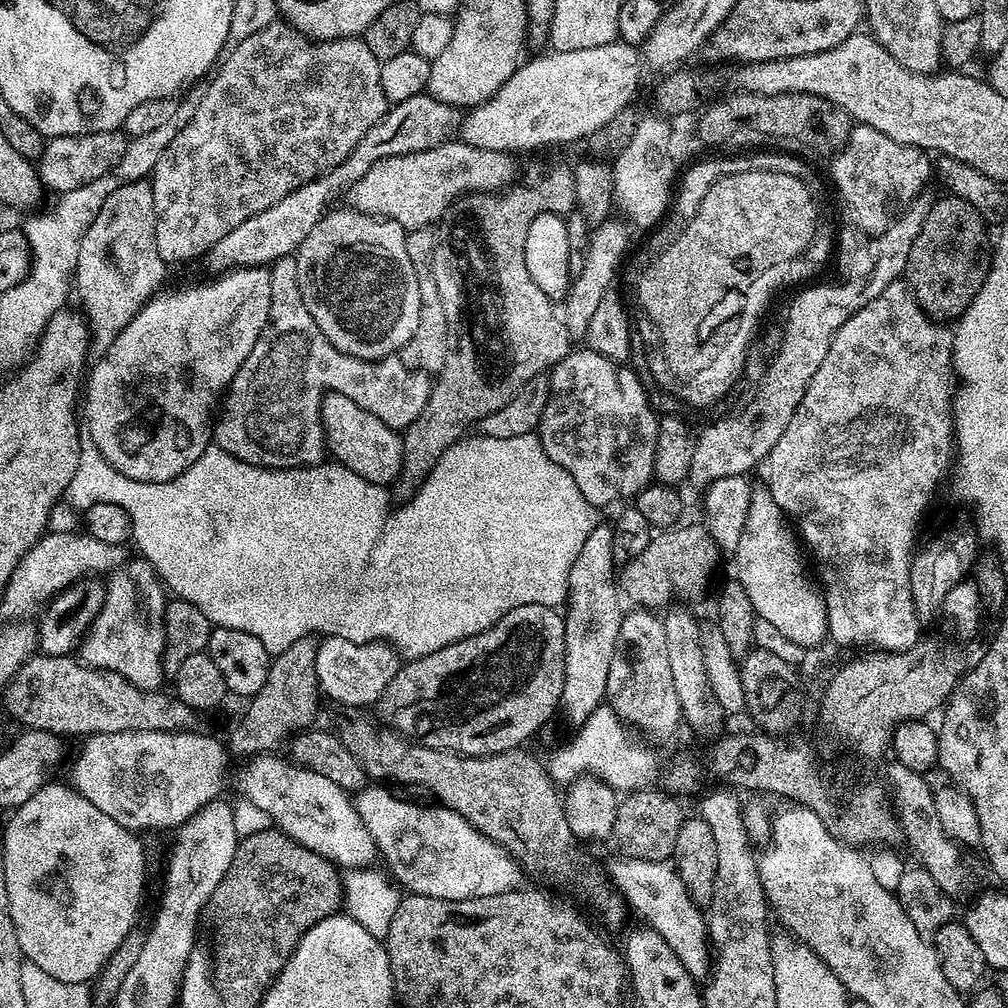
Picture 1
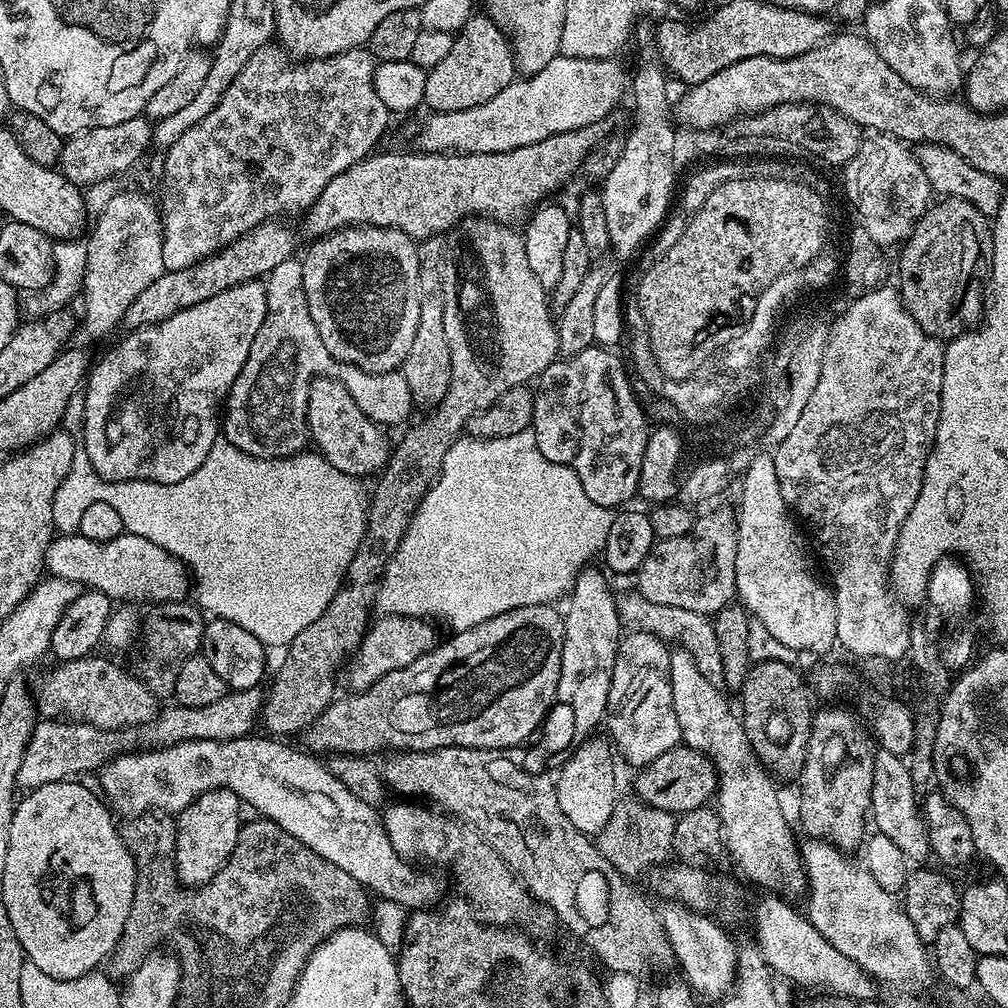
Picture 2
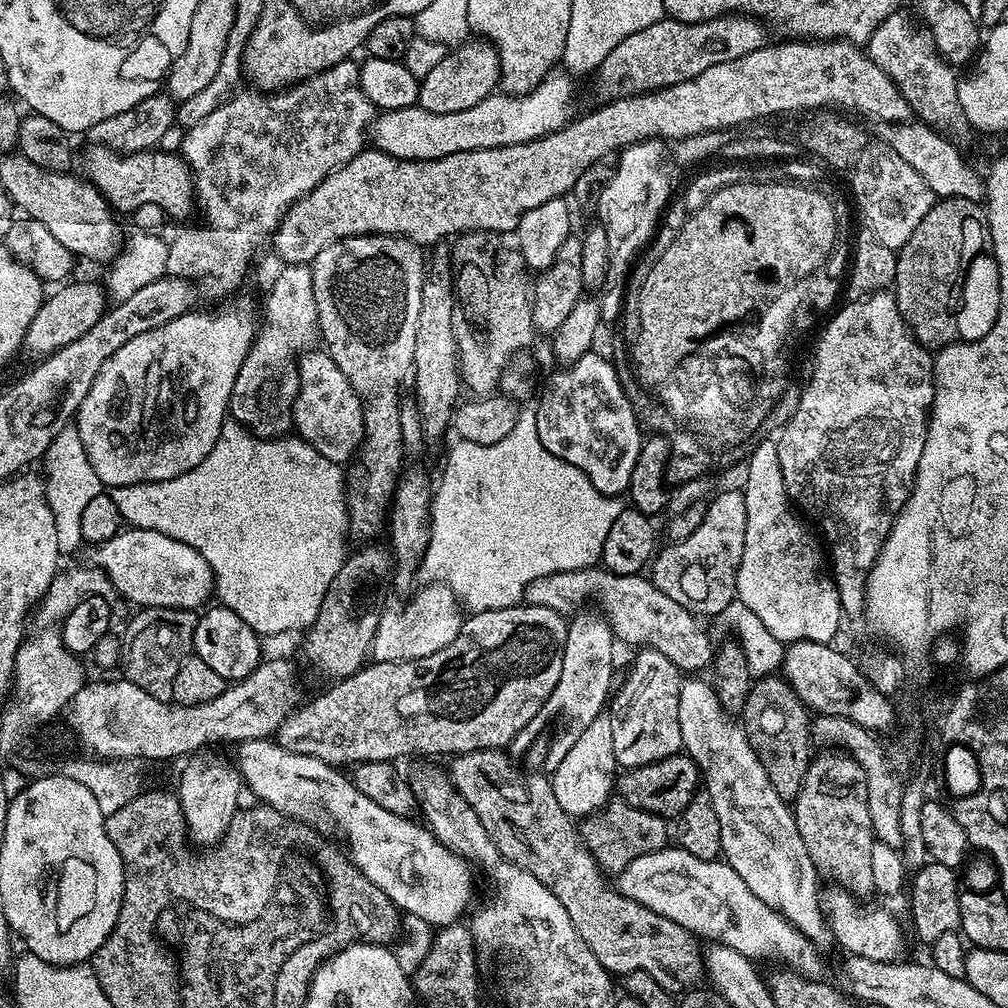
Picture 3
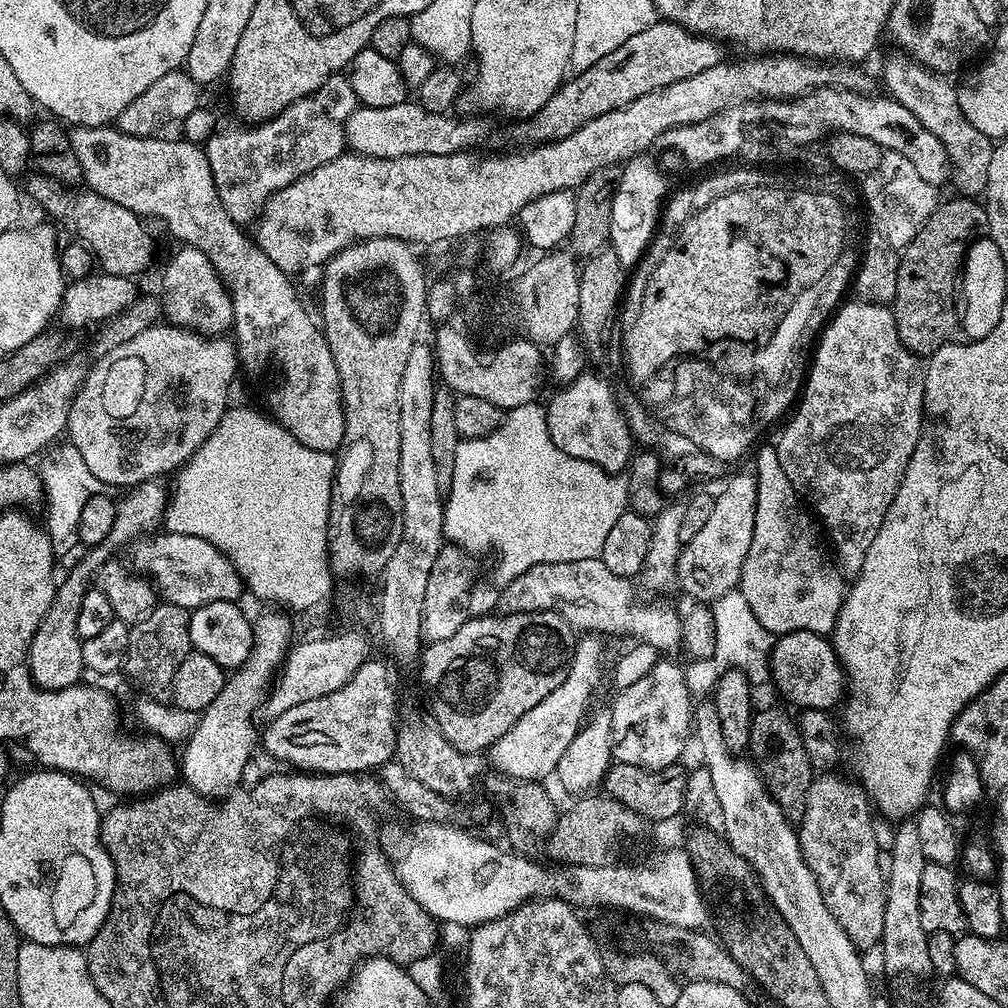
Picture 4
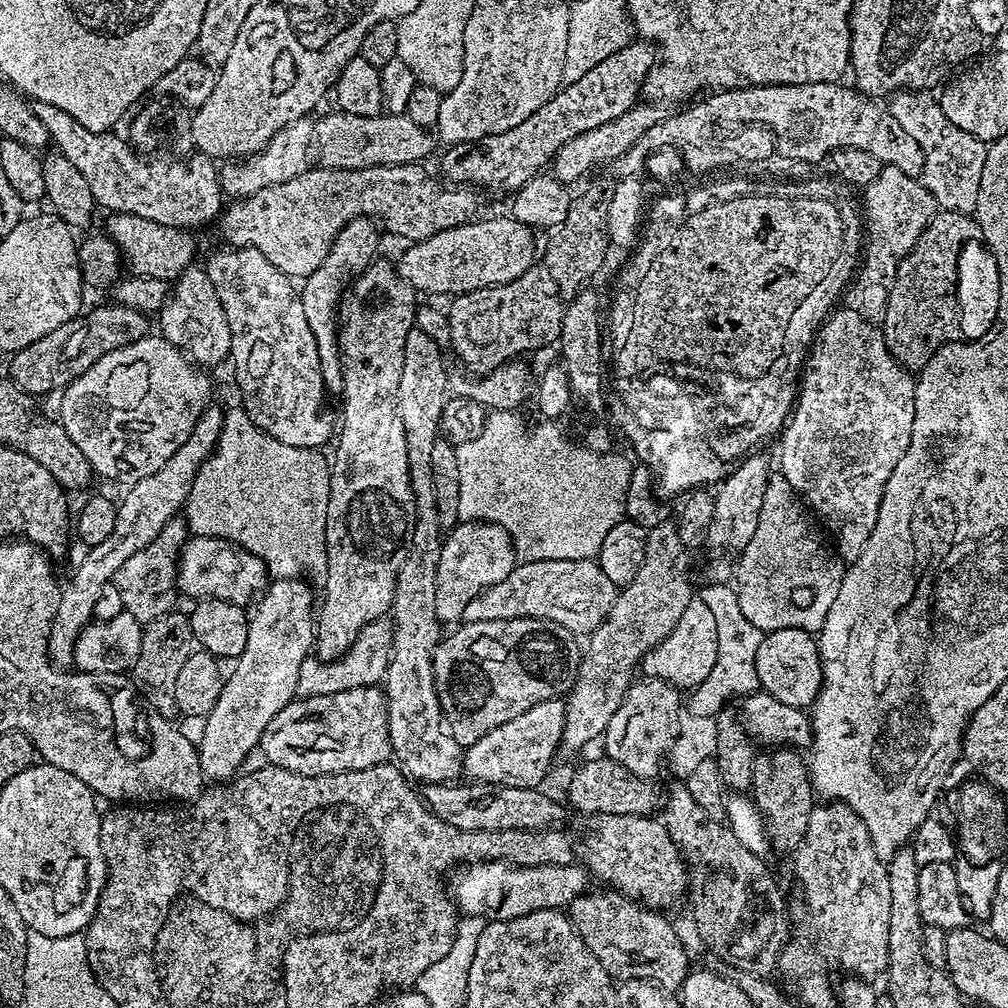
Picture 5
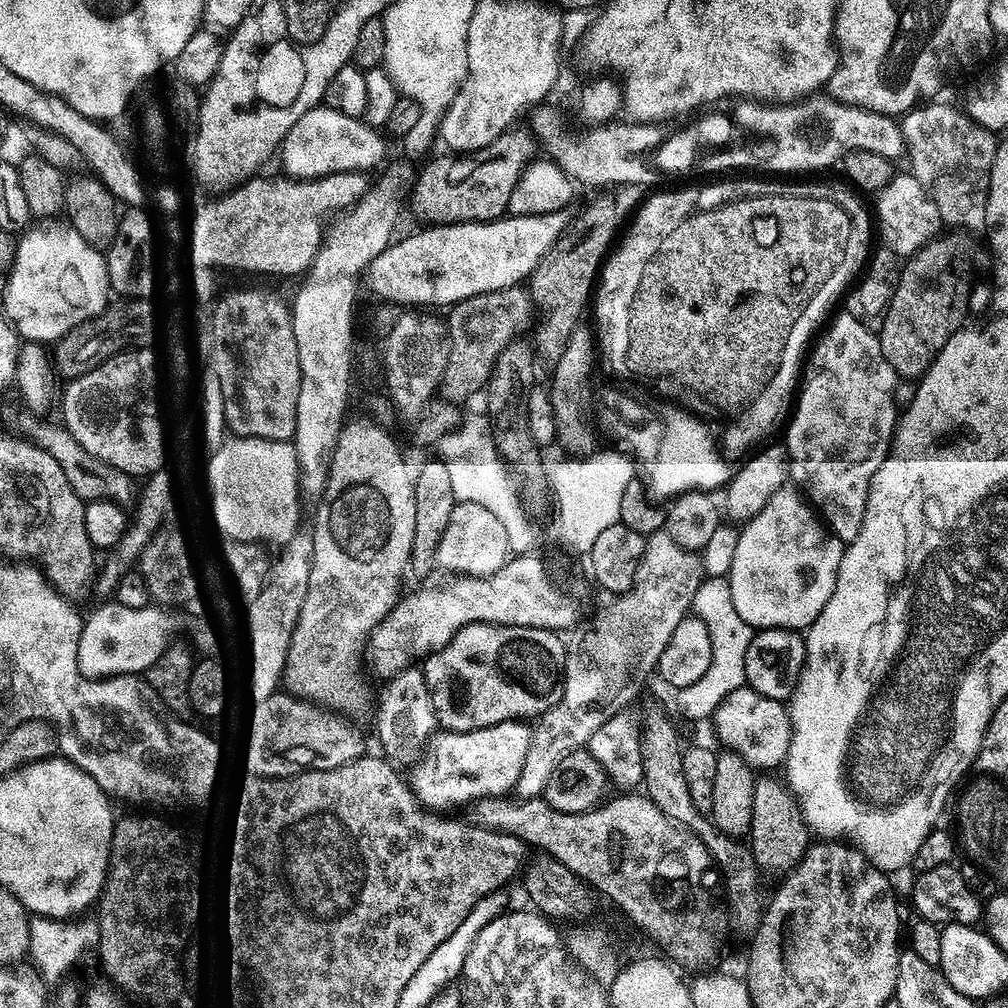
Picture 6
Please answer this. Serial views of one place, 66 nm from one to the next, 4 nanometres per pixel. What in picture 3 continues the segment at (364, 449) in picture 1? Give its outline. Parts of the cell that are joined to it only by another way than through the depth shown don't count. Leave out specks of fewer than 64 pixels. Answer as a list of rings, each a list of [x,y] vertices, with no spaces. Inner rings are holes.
[[[309,350],[300,357],[300,393],[292,403],[292,426],[295,435],[304,440],[330,462],[344,466],[355,457],[364,441],[364,406],[350,386],[346,374],[338,370],[327,351]]]

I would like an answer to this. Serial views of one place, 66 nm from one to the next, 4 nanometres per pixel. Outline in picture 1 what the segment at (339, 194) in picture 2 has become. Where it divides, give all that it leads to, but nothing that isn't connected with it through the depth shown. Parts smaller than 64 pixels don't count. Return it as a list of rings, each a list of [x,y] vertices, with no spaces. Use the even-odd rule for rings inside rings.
[[[445,142],[438,148],[386,158],[370,166],[358,182],[347,188],[347,203],[358,212],[398,222],[405,230],[427,228],[435,225],[435,220],[443,212],[445,215],[460,197],[474,192],[499,193],[511,185],[517,179],[516,160],[510,152],[482,150],[463,142]]]

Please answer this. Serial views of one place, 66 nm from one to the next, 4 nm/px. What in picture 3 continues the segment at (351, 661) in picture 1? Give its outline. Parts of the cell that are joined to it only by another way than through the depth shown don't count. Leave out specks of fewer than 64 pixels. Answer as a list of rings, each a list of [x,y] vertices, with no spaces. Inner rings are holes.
[[[429,583],[408,605],[387,607],[378,624],[371,646],[371,657],[377,662],[417,660],[436,654],[454,642],[461,632],[464,610],[447,585]]]

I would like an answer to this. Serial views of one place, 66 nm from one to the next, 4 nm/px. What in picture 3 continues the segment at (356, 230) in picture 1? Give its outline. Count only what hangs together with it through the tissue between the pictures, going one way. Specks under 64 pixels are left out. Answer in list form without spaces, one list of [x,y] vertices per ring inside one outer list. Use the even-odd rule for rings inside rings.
[[[351,236],[350,238],[342,238],[338,242],[334,242],[330,246],[326,246],[326,250],[318,253],[311,262],[312,281],[314,282],[314,306],[316,307],[316,326],[318,329],[319,339],[324,340],[323,347],[326,349],[328,356],[336,365],[338,370],[342,370],[342,374],[346,374],[346,378],[350,382],[350,386],[356,391],[364,406],[364,441],[360,443],[360,450],[356,453],[354,459],[346,468],[346,495],[348,498],[348,530],[354,537],[357,536],[360,542],[375,541],[376,535],[380,531],[385,531],[386,521],[389,519],[390,501],[393,499],[393,492],[398,481],[398,473],[401,471],[406,449],[402,438],[402,426],[399,425],[399,416],[401,409],[401,399],[396,398],[396,387],[400,383],[409,379],[412,363],[414,362],[414,334],[418,334],[418,310],[422,310],[422,286],[424,273],[426,269],[426,256],[422,254],[421,245],[413,242],[413,240],[405,240],[403,236]]]

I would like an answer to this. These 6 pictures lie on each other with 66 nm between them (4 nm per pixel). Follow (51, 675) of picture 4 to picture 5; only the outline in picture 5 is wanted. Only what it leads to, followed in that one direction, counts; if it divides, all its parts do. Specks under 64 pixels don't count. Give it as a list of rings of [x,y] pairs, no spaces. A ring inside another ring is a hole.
[[[208,405],[195,423],[190,437],[174,452],[173,457],[161,469],[129,485],[123,500],[121,498],[117,505],[114,531],[102,542],[98,542],[98,546],[88,548],[80,565],[73,570],[72,577],[63,581],[58,610],[54,614],[54,622],[48,635],[48,659],[57,668],[68,670],[73,667],[72,659],[78,634],[93,619],[94,602],[98,602],[98,594],[102,594],[104,587],[112,583],[112,576],[133,554],[138,554],[142,546],[150,546],[150,542],[158,538],[162,526],[166,526],[166,522],[170,522],[183,509],[200,468],[218,445],[224,413],[223,407]]]

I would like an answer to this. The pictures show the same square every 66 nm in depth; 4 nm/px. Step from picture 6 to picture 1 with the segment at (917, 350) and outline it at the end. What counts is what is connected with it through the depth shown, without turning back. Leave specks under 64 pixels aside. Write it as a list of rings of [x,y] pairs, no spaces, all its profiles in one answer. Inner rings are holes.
[[[951,194],[933,203],[918,236],[910,248],[908,264],[903,275],[908,291],[920,304],[922,311],[937,322],[955,321],[963,316],[974,295],[972,275],[976,272],[976,259],[980,256],[980,239],[986,225],[970,202]]]

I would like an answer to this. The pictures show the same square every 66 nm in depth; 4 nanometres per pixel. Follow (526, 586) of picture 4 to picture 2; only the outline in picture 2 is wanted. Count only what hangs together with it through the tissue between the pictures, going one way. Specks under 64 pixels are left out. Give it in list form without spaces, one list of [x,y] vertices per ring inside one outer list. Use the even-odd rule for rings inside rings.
[[[632,590],[629,596],[623,597],[621,595],[618,607],[621,621],[629,629],[649,632],[665,642],[675,642],[692,655],[694,662],[698,662],[698,670],[702,670],[702,674],[706,674],[706,678],[710,678],[710,682],[715,688],[724,688],[722,657],[718,651],[718,638],[714,634],[714,626],[707,615],[694,613],[692,610],[684,610],[679,606],[658,605],[656,602],[648,601],[636,590]]]

